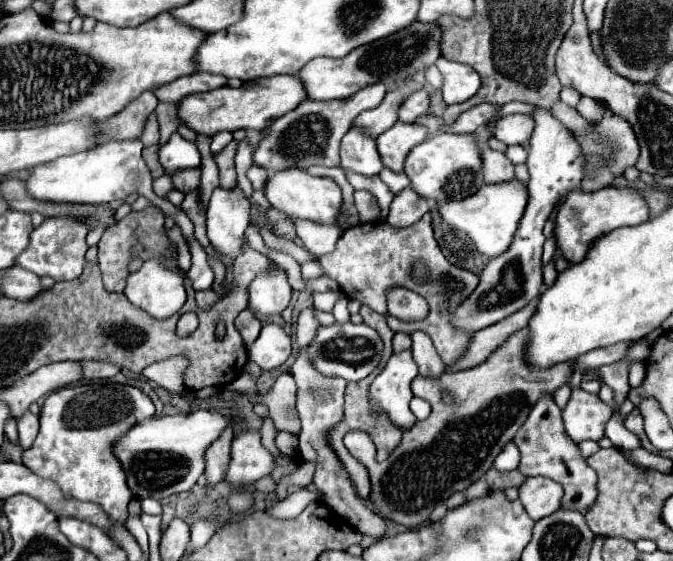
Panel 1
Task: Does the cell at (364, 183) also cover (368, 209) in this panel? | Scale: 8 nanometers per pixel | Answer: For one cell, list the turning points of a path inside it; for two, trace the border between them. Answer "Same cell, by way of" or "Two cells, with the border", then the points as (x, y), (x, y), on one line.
Two cells, with the border (354, 190), (368, 191), (372, 196), (375, 196), (375, 199), (377, 199), (379, 207), (381, 208), (381, 219)

